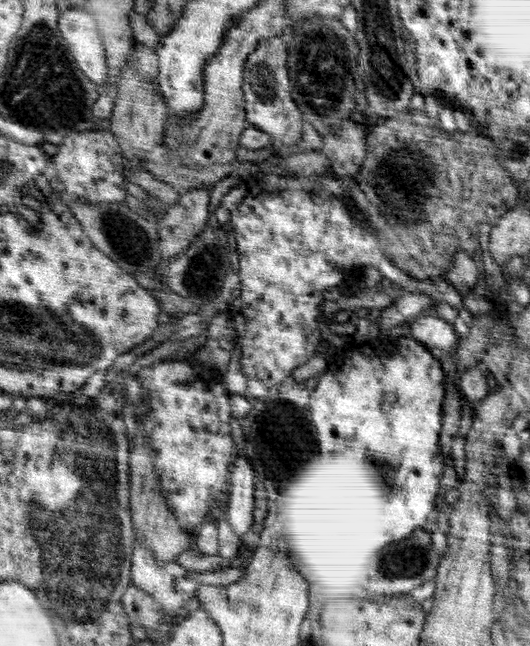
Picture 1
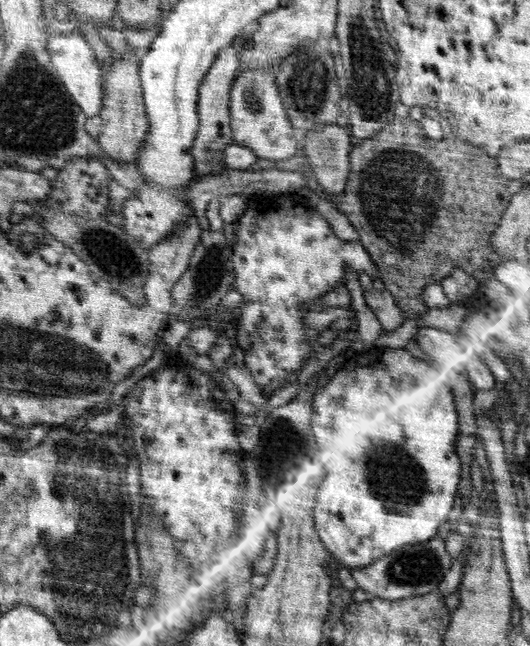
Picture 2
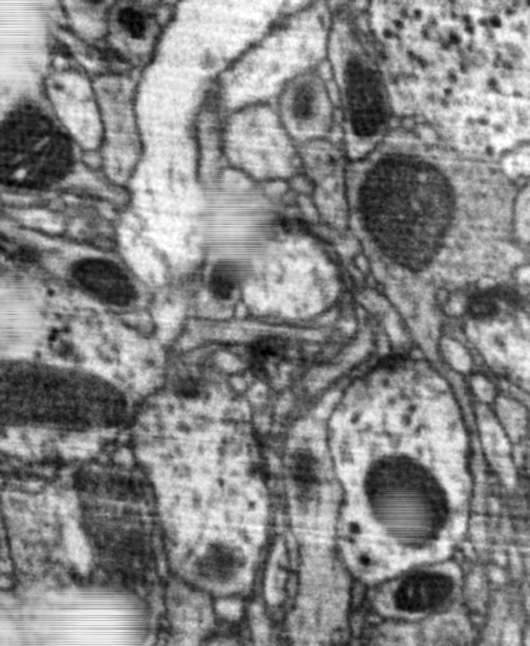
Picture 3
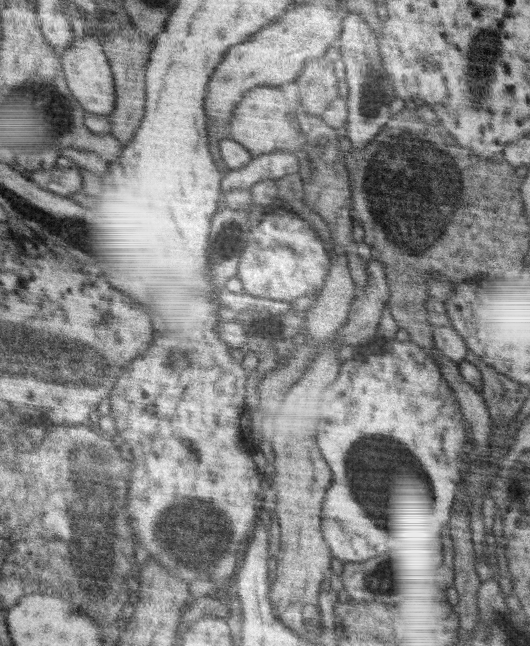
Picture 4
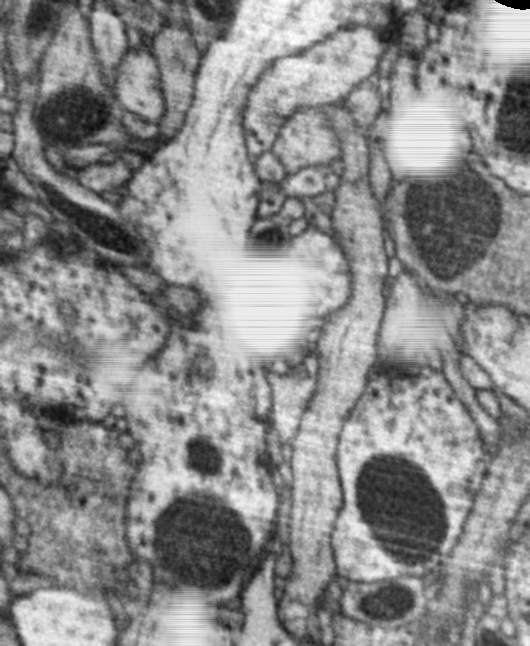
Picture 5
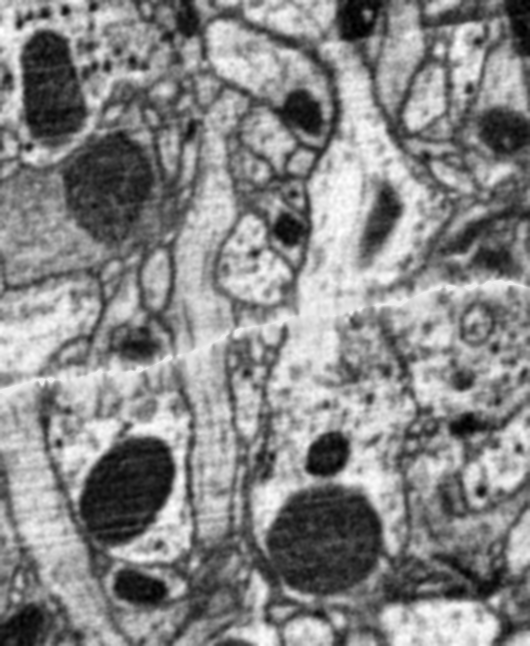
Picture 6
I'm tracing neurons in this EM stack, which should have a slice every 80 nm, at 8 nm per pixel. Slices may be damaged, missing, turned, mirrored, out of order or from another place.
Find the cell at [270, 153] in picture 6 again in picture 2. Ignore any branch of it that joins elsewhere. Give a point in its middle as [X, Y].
[259, 121]

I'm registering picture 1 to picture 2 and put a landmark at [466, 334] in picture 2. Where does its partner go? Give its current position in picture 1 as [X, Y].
[465, 322]

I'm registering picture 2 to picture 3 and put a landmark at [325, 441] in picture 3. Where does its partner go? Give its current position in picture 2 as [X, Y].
[307, 424]

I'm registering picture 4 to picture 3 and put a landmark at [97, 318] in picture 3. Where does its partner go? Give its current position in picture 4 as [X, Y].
[93, 281]

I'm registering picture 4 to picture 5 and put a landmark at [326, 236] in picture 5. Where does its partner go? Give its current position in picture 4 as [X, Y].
[292, 220]

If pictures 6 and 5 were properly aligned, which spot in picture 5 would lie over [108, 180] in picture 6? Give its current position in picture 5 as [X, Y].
[457, 204]

